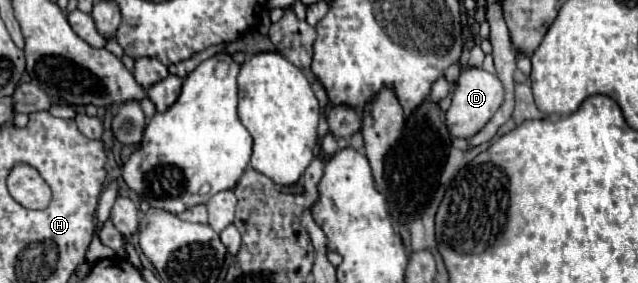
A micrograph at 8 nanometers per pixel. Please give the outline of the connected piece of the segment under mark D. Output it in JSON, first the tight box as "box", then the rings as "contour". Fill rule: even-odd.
{"box":[446,67,504,139],"contour":[[[470,67],[468,71],[460,73],[458,87],[456,87],[454,95],[452,95],[452,105],[450,105],[448,113],[446,113],[446,127],[454,137],[470,139],[472,135],[476,135],[492,119],[492,115],[500,109],[502,103],[504,103],[502,81],[496,75],[492,75],[492,73],[484,71],[484,69]]]}

